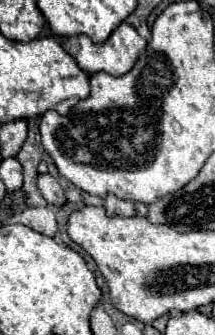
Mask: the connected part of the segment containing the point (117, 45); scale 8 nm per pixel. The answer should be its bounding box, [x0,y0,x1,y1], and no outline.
[75,23,145,75]

